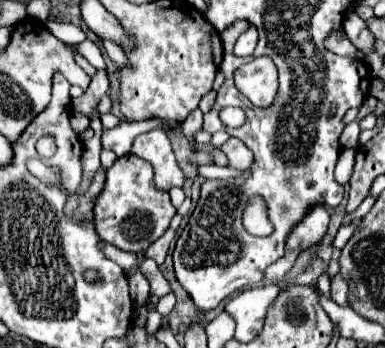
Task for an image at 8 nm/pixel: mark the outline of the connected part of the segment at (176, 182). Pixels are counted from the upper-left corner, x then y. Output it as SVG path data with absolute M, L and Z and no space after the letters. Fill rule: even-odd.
M150 130L146 134L136 136L132 144L132 154L146 160L154 168L154 182L158 190L168 192L176 186L184 186L186 176L176 162L170 138L164 130Z

